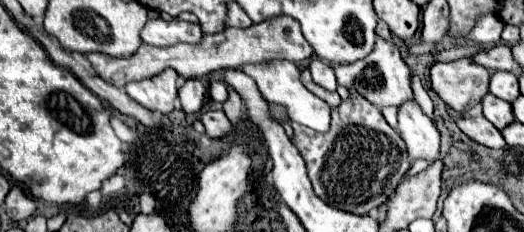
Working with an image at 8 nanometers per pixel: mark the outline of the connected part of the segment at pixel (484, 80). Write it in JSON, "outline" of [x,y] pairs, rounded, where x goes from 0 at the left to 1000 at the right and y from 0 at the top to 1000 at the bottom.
{"outline":[[[893,254],[824,280],[824,384],[866,478],[893,478],[931,401],[931,306]]]}

